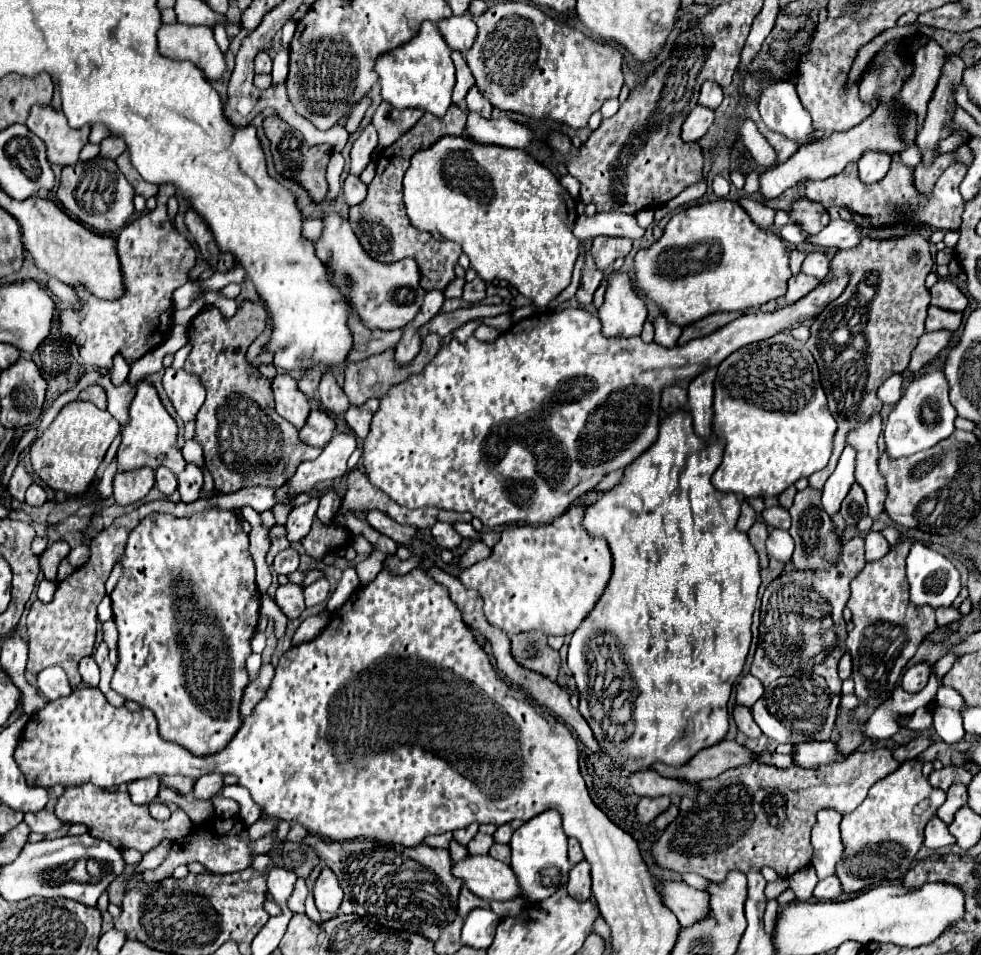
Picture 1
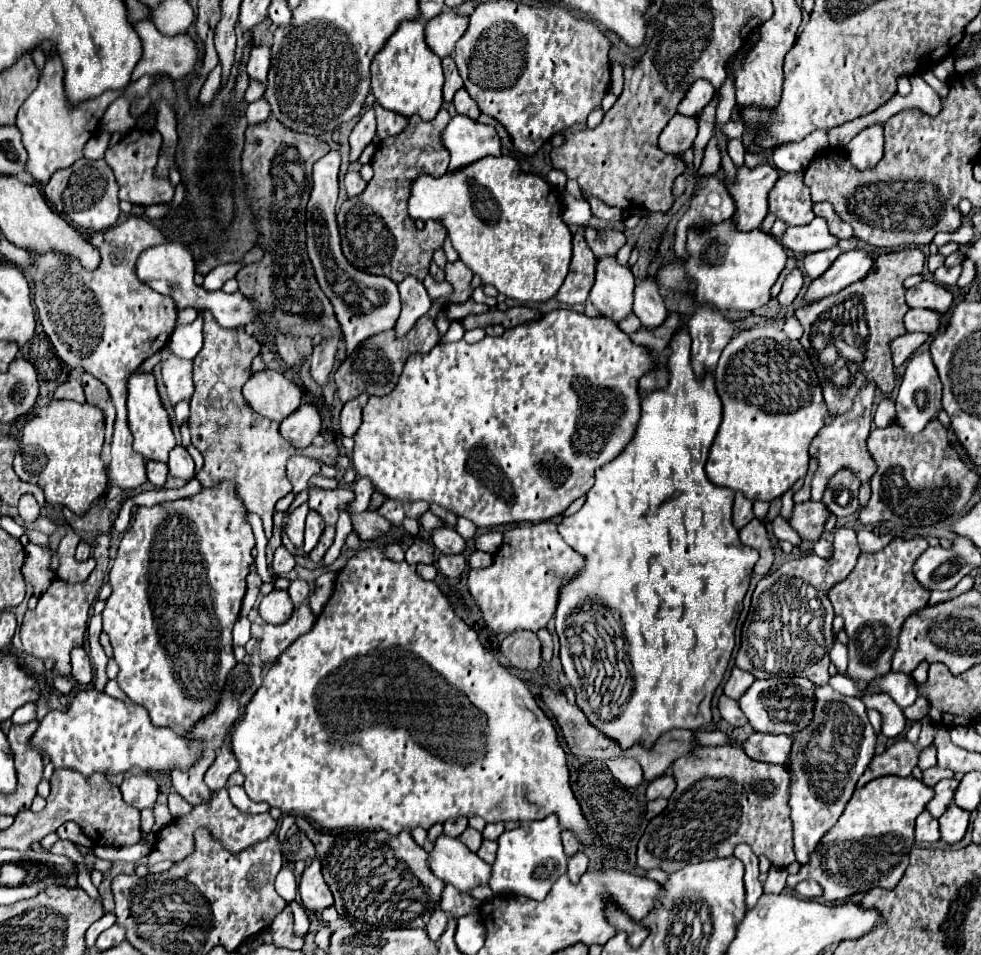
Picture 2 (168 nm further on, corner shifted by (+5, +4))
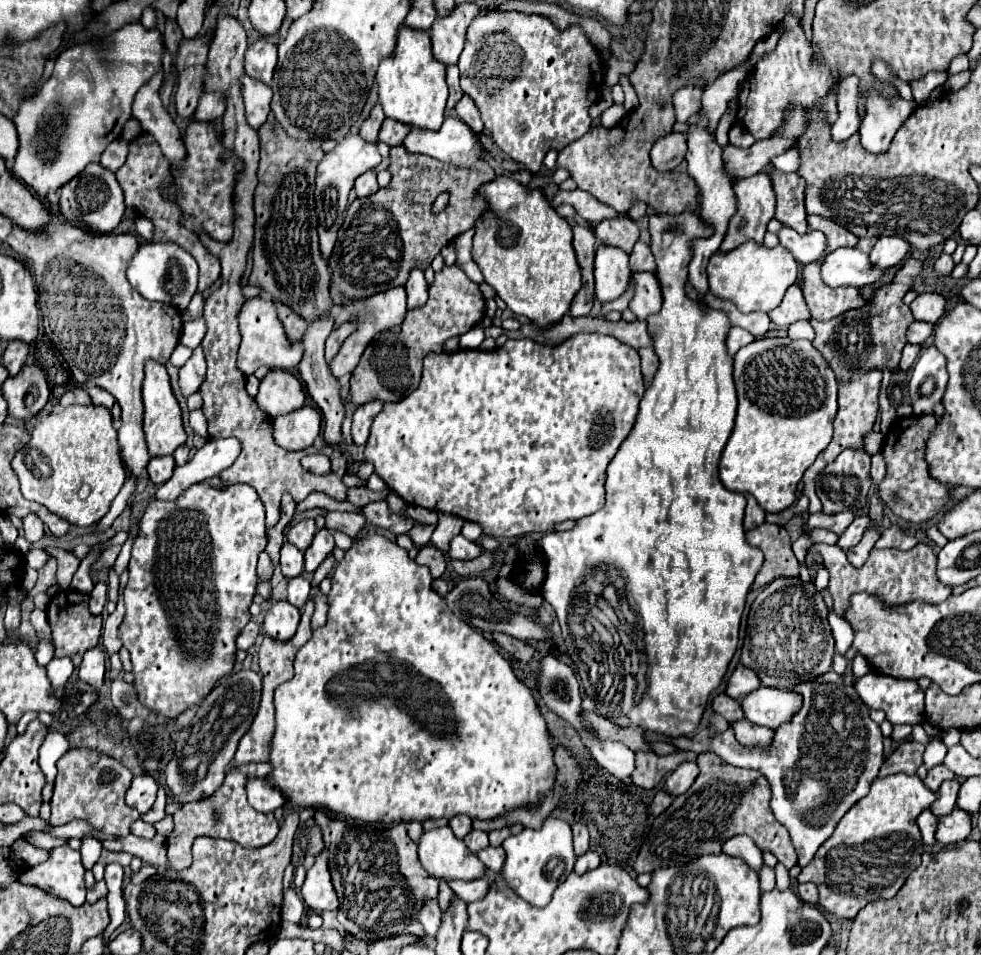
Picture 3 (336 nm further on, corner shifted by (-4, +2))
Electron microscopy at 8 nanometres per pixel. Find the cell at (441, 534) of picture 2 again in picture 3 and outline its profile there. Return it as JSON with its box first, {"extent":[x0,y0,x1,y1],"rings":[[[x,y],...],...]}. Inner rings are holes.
{"extent":[448,534,482,560],"rings":[[[458,534],[452,540],[448,554],[450,554],[452,560],[474,560],[474,558],[478,558],[482,554],[482,548],[480,548],[480,544],[470,542],[462,534]]]}

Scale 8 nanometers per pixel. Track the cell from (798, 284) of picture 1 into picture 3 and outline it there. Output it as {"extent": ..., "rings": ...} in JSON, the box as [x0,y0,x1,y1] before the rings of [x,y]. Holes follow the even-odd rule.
{"extent":[768,284,810,328],"rings":[[[794,284],[786,292],[782,304],[776,306],[774,310],[770,310],[768,316],[780,328],[788,328],[790,324],[794,324],[798,320],[810,320],[810,312],[808,312],[808,306],[806,306],[806,302],[802,298],[802,290]]]}

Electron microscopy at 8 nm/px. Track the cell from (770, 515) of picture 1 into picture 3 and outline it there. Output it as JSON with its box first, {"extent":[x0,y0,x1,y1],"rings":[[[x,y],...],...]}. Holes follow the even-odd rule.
{"extent":[806,544,952,614],"rings":[[[812,544],[808,548],[806,556],[807,566],[813,564],[813,557],[817,554],[824,558],[824,568],[828,568],[828,572],[830,572],[828,590],[834,596],[834,610],[838,614],[844,612],[848,596],[854,594],[854,592],[874,592],[874,594],[880,594],[884,598],[884,602],[890,604],[890,606],[906,604],[906,602],[912,602],[912,600],[932,600],[932,604],[940,604],[942,600],[946,600],[952,594],[952,588],[946,586],[946,584],[942,584],[938,580],[938,576],[936,576],[936,554],[934,554],[934,550],[932,550],[930,544],[916,544],[908,552],[902,552],[902,550],[872,550],[870,556],[868,556],[868,560],[866,560],[866,564],[862,568],[854,568],[846,560],[846,554],[842,550],[838,550],[836,546],[826,546],[826,544]]]}

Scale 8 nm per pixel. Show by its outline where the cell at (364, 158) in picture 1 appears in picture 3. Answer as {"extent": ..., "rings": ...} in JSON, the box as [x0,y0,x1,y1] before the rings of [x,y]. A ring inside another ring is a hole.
{"extent":[360,102,386,142],"rings":[[[376,102],[376,106],[374,106],[372,112],[370,112],[370,116],[364,120],[364,124],[362,124],[362,128],[360,128],[360,136],[366,138],[368,142],[376,142],[384,118],[386,118],[386,116],[384,116],[384,112],[382,112],[382,106],[380,106],[380,102]]]}

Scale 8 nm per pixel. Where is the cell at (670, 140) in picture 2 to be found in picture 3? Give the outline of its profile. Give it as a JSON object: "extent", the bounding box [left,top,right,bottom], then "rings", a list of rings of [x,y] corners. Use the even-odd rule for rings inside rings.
{"extent":[650,134,686,172],"rings":[[[666,134],[658,138],[658,142],[650,150],[652,166],[658,172],[674,170],[686,154],[686,136],[684,134]]]}

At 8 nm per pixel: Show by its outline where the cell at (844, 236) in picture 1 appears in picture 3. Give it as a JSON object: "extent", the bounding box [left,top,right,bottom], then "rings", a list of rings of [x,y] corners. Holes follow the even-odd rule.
{"extent":[778,226,826,264],"rings":[[[788,226],[780,228],[778,240],[786,250],[792,252],[798,264],[808,264],[818,260],[826,248],[826,236],[822,232],[806,232],[800,236],[796,230],[790,230]]]}

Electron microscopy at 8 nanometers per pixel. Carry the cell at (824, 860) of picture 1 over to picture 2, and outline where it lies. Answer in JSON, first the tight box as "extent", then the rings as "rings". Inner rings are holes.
{"extent":[787,686,877,864],"rings":[[[819,686],[813,724],[809,724],[805,732],[797,732],[793,738],[793,756],[787,764],[793,770],[789,806],[797,862],[807,864],[817,842],[821,842],[843,814],[861,772],[865,772],[873,758],[877,736],[869,724],[865,704],[859,698],[843,696],[829,686]]]}

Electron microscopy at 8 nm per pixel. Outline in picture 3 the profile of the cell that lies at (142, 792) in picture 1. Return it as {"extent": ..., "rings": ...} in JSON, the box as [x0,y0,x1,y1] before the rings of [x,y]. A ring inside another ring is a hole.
{"extent":[126,774,158,814],"rings":[[[142,774],[142,776],[134,776],[132,780],[132,786],[126,794],[126,804],[134,810],[138,810],[140,814],[146,814],[154,800],[156,800],[156,790],[158,790],[158,784],[152,776],[148,774]]]}

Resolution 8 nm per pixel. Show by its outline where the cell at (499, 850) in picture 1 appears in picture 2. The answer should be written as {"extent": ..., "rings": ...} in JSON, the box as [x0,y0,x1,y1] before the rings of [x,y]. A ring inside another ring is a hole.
{"extent":[477,840,497,864],"rings":[[[483,840],[481,848],[477,850],[477,856],[483,858],[485,862],[493,864],[495,862],[495,854],[497,854],[497,842],[491,842],[491,840]]]}

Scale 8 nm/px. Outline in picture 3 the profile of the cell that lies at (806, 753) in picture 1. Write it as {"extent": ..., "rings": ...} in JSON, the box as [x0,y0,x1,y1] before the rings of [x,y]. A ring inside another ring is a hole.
{"extent":[730,720,772,746],"rings":[[[740,720],[740,722],[732,722],[730,728],[734,730],[734,736],[740,744],[746,744],[746,746],[754,746],[754,744],[760,744],[760,746],[770,746],[770,734],[772,730],[770,728],[764,728],[764,726],[758,726],[758,724],[752,724],[750,720]]]}

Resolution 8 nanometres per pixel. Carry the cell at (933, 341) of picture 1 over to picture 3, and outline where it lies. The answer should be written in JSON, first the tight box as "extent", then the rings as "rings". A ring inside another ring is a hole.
{"extent":[898,344,920,370],"rings":[[[906,344],[904,350],[902,350],[902,360],[898,364],[900,370],[908,370],[912,366],[912,362],[916,360],[916,356],[920,354],[920,346],[914,346],[914,344]]]}

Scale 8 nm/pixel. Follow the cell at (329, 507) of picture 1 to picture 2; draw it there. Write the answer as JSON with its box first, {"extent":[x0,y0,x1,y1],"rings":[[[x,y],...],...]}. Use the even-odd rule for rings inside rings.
{"extent":[303,510,325,554],"rings":[[[309,510],[309,514],[307,514],[307,528],[305,528],[305,544],[303,544],[303,550],[307,554],[317,546],[323,528],[325,528],[325,522],[323,522],[321,514],[315,512],[315,510]]]}

